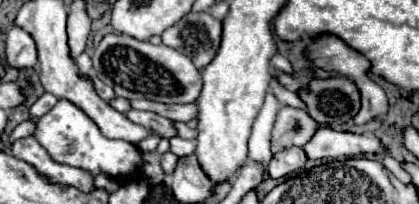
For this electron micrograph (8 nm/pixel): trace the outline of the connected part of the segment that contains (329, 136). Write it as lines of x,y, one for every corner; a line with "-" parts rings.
323,127
303,147
309,159
351,159
359,155
385,155
387,147
373,133
355,135

